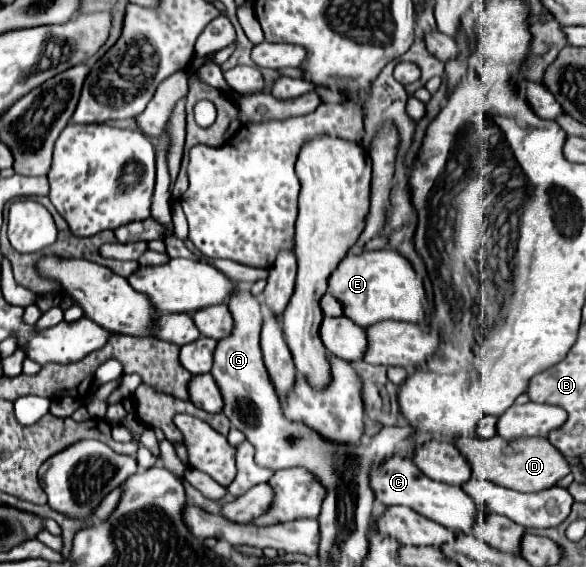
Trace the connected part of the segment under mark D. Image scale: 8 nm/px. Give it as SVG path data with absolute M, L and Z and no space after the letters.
M500 436L482 440L482 438L458 438L454 440L454 446L470 460L474 478L484 478L490 480L498 486L518 490L518 492L540 492L552 488L562 476L570 472L568 460L558 452L548 440L514 440L510 444L508 440L502 440Z

